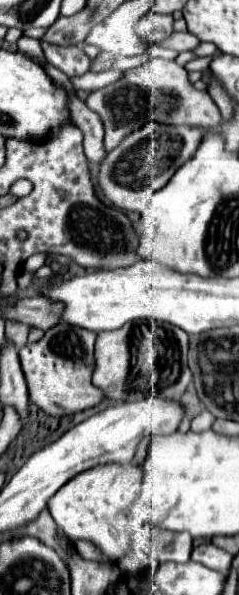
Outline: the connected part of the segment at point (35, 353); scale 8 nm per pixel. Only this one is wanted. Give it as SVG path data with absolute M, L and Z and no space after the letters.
M57 323L45 331L43 339L37 343L27 343L19 349L19 361L29 387L29 399L41 407L47 415L65 417L77 411L89 409L103 399L103 393L91 383L91 373L95 367L93 345L97 335L93 331L83 331L67 323Z

